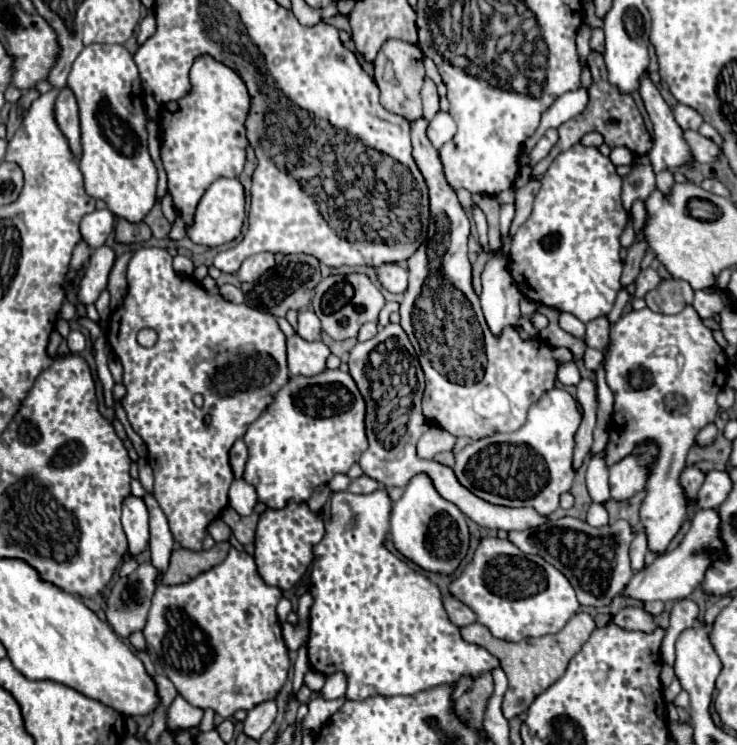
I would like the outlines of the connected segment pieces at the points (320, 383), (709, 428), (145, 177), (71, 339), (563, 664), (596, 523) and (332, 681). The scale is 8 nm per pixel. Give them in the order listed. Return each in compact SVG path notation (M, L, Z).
M324 369L318 375L304 377L294 375L288 383L274 395L274 401L266 411L248 427L242 437L248 447L248 461L244 469L244 481L256 489L258 501L270 509L284 509L288 501L304 503L310 499L316 487L328 483L334 475L346 473L358 457L368 449L364 431L366 405L354 379L340 369Z
M710 423L710 425L706 425L706 427L696 435L696 445L704 449L704 447L708 447L708 445L714 443L716 435L718 435L718 429L716 429L714 423Z
M92 43L82 49L82 53L72 63L72 71L68 75L68 87L74 91L78 109L80 109L80 143L82 157L78 167L84 177L84 189L94 199L106 201L108 209L124 217L132 223L138 223L146 217L156 201L156 165L148 153L148 131L146 131L146 109L144 109L144 91L138 75L138 67L132 59L132 53L124 45L102 45Z
M70 331L66 341L68 341L68 347L72 353L80 353L86 347L86 337L80 331Z
M576 613L566 627L556 633L556 635L546 635L540 639L526 639L520 643L510 643L510 641L502 641L492 637L492 633L480 625L480 623L472 623L460 629L462 639L468 643L476 643L484 649L488 649L494 657L500 659L500 665L508 677L508 691L504 693L504 701L502 701L502 713L506 719L512 719L520 713L524 713L530 703L534 701L534 697L538 697L542 691L546 691L554 681L558 681L558 677L562 677L562 673L566 671L570 659L578 653L578 649L588 641L588 637L592 635L592 631L596 629L594 619L588 613Z
M590 507L586 515L586 523L592 527L602 527L608 523L608 513L604 507Z
M334 673L326 677L326 685L320 691L324 699L338 699L344 697L344 693L346 693L346 677L342 677L342 673Z

